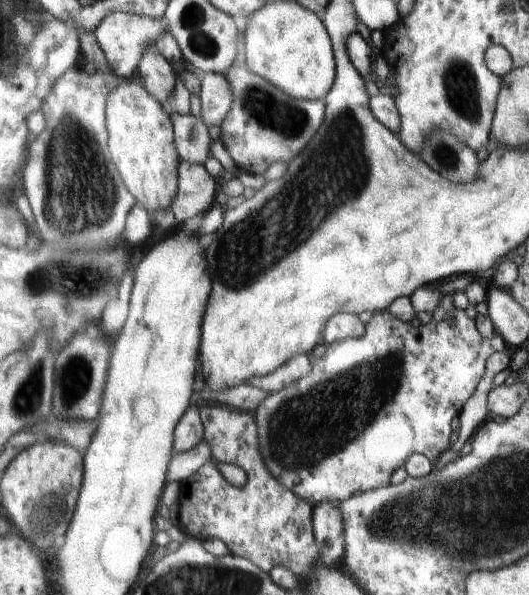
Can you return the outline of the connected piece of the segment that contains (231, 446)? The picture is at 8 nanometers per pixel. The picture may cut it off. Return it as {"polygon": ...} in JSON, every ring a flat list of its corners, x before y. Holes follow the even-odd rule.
{"polygon":[[215,403,205,405,200,410,205,423,205,443,211,447,211,461,205,463,205,467,196,475,197,480,190,481,190,488,183,491,183,495,179,497,183,529,197,539,220,539,229,549,229,553,237,553,238,557,255,562,265,573,280,566,291,569,293,574,301,579,306,578,309,571,321,561,313,530,313,505,303,498,296,497,295,493,281,485,281,482,265,469,257,449,257,425,249,413],[221,462,241,467,247,474,246,485,234,487,228,483,215,465]]}

